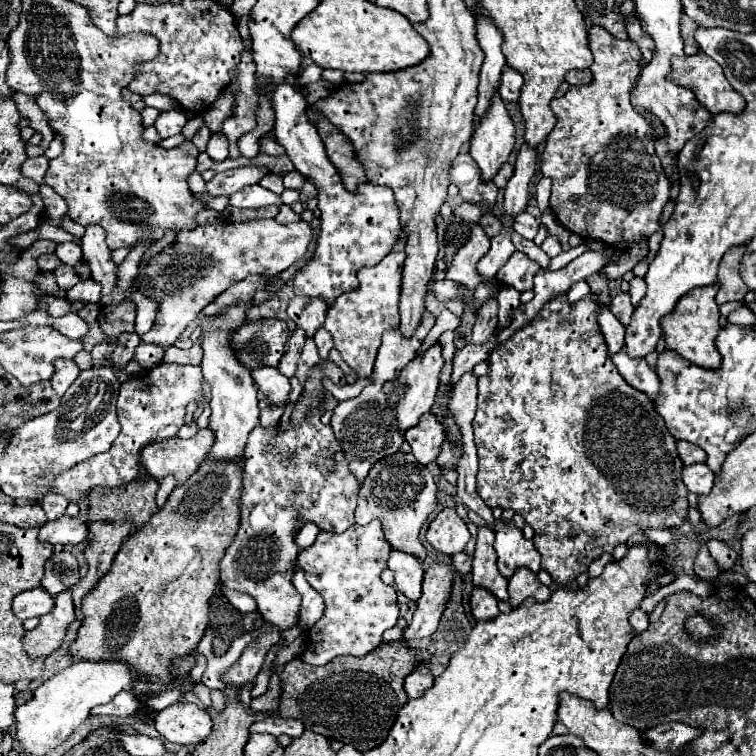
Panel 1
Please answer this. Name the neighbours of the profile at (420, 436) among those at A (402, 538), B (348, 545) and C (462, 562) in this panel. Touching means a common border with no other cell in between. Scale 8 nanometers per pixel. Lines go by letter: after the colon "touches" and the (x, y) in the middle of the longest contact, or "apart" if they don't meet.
A: touches (418, 459)
B: apart
C: apart

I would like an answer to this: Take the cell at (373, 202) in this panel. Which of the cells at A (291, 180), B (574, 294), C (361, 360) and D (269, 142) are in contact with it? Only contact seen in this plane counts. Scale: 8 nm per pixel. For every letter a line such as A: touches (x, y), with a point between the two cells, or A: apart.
A: touches (300, 173)
B: apart
C: touches (357, 277)
D: touches (279, 142)

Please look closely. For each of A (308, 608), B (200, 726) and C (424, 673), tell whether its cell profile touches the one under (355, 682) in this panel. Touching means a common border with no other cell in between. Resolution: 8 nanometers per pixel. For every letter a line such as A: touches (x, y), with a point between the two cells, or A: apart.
A: apart
B: apart
C: touches (405, 679)

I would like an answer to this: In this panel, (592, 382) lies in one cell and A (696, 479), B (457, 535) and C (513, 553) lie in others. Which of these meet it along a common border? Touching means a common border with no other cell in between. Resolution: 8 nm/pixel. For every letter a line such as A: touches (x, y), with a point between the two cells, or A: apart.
A: touches (683, 480)
B: apart
C: touches (538, 551)

